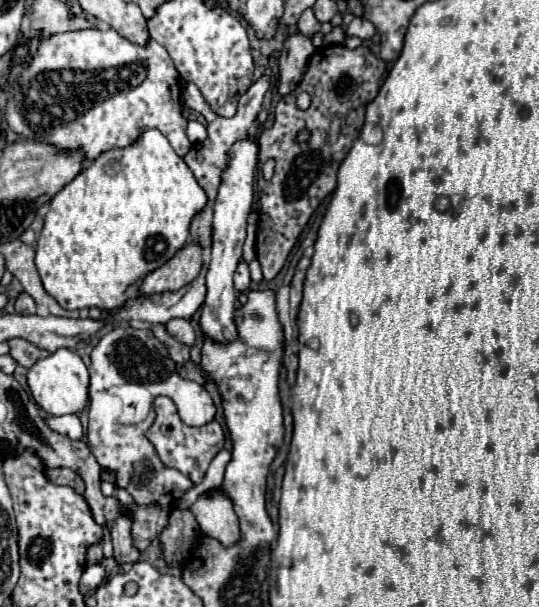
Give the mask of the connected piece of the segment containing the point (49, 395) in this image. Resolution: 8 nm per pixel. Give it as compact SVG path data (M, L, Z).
M57 349L49 357L37 361L27 373L29 389L35 401L43 407L47 415L81 415L87 405L87 387L89 387L89 371L83 359L69 349Z

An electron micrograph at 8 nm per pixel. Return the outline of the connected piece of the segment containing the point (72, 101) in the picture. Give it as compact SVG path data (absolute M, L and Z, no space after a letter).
M81 29L81 31L65 31L55 33L47 39L41 39L37 53L31 63L27 63L11 85L9 97L13 101L19 117L9 117L11 129L17 135L55 145L59 151L79 151L85 157L85 163L99 157L103 151L113 147L125 147L139 137L141 127L159 129L171 143L171 147L185 157L191 149L191 143L185 135L187 119L183 117L181 103L173 89L179 89L179 73L165 51L157 41L149 39L147 45L135 45L121 37L113 29Z

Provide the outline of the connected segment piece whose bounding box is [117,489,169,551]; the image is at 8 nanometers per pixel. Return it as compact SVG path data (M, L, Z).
M117 489L117 499L131 511L133 547L139 549L139 551L147 549L149 543L167 527L167 523L169 523L169 509L163 509L159 503L151 503L147 507L141 507L123 489Z

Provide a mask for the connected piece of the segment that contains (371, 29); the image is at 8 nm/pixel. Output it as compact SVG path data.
M355 17L347 29L345 29L345 35L347 37L359 37L359 39L371 39L375 35L375 25L367 19L361 19L361 17Z

